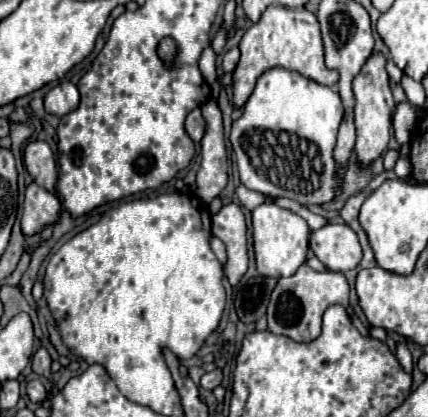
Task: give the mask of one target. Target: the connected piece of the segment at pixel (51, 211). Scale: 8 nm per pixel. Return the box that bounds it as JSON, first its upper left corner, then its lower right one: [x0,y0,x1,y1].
[22,183,60,235]

